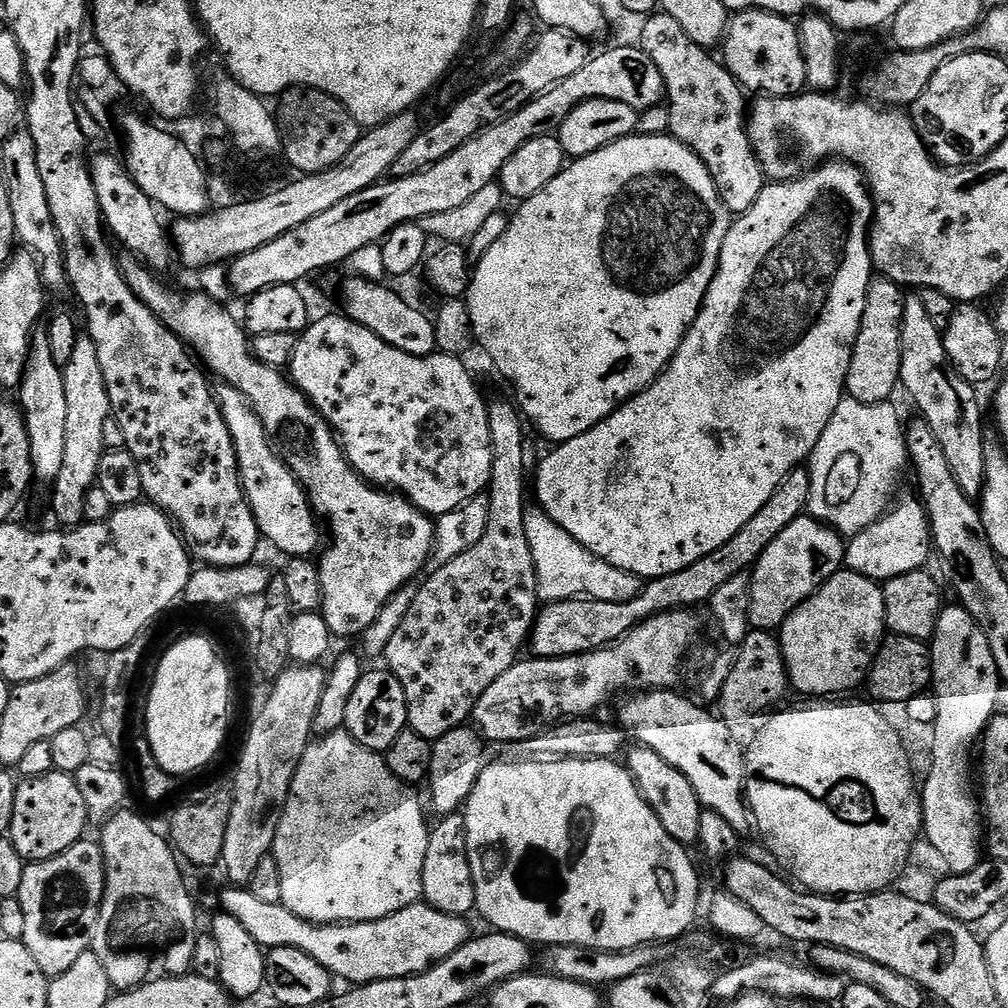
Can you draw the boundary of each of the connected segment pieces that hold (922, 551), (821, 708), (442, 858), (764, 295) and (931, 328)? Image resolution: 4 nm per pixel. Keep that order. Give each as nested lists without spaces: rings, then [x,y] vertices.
[[[919,499],[899,500],[876,523],[847,541],[846,564],[851,571],[883,582],[898,574],[919,572],[927,565],[934,548],[928,514]]]
[[[808,702],[805,703],[808,704],[805,708],[788,708],[785,712],[780,712],[781,710],[773,711],[763,721],[765,724],[757,730],[752,745],[747,745],[744,754],[746,803],[752,814],[755,831],[757,833],[760,831],[760,836],[764,839],[765,846],[772,851],[773,858],[785,868],[783,871],[801,889],[815,892],[818,896],[834,896],[837,898],[871,896],[873,892],[883,892],[891,889],[895,885],[892,883],[900,875],[905,875],[906,869],[909,867],[911,848],[916,840],[921,839],[922,836],[924,808],[920,805],[921,793],[918,791],[917,777],[913,775],[899,738],[879,714],[876,704],[872,702],[867,702],[868,704],[836,703],[840,702]]]
[[[463,815],[441,816],[431,825],[426,842],[426,862],[422,862],[422,900],[434,910],[467,917],[476,907],[474,874],[470,874],[470,854],[466,850],[466,822]]]
[[[824,162],[815,170],[803,175],[799,180],[789,180],[787,182],[772,182],[764,187],[762,194],[758,194],[758,202],[754,202],[754,206],[750,206],[750,210],[746,213],[737,215],[731,221],[728,233],[726,234],[726,242],[722,246],[722,254],[720,255],[720,265],[714,274],[714,278],[708,287],[706,298],[700,307],[698,318],[694,318],[694,322],[690,326],[690,330],[686,334],[686,338],[682,342],[682,346],[678,346],[678,350],[674,354],[674,358],[666,367],[652,385],[644,392],[640,392],[633,398],[623,404],[614,414],[610,414],[602,422],[598,422],[598,426],[594,426],[586,434],[582,434],[578,438],[570,438],[564,444],[557,444],[551,450],[552,453],[548,457],[541,459],[534,469],[536,475],[536,496],[539,507],[543,508],[554,523],[562,526],[562,530],[566,530],[566,534],[570,534],[578,541],[586,550],[590,550],[598,558],[602,558],[606,562],[610,562],[610,566],[618,566],[618,570],[626,570],[630,574],[641,578],[655,578],[665,576],[666,574],[674,574],[686,570],[686,566],[690,566],[694,562],[698,562],[702,558],[706,558],[706,554],[714,554],[714,550],[718,550],[722,546],[726,546],[726,542],[730,542],[730,538],[734,538],[734,534],[738,534],[738,530],[742,530],[742,526],[746,526],[746,522],[750,522],[750,518],[754,518],[754,514],[758,514],[758,510],[762,510],[762,506],[766,506],[766,502],[770,502],[770,498],[774,494],[774,490],[778,490],[778,486],[795,468],[801,467],[811,457],[814,446],[818,446],[818,438],[822,438],[822,430],[826,430],[826,426],[830,422],[830,418],[834,414],[834,410],[838,406],[838,402],[845,399],[846,374],[850,370],[850,358],[852,357],[852,343],[858,338],[858,330],[862,322],[862,314],[866,310],[866,290],[870,286],[874,275],[874,265],[872,263],[872,249],[870,247],[870,229],[874,219],[874,205],[872,202],[871,191],[865,181],[863,172],[856,167],[855,164],[847,162]]]
[[[918,294],[905,295],[902,306],[902,366],[900,367],[900,388],[908,391],[910,399],[916,403],[919,415],[934,430],[934,438],[938,438],[938,446],[942,446],[942,454],[946,454],[946,462],[950,465],[950,474],[954,474],[954,482],[958,482],[958,490],[969,498],[979,497],[984,491],[984,475],[986,474],[986,450],[989,445],[984,441],[984,412],[980,409],[980,400],[976,397],[977,389],[967,384],[954,370],[950,358],[946,354],[944,333],[934,326]]]

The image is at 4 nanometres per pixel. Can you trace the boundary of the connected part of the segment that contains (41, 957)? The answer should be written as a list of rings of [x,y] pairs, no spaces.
[[[82,838],[74,846],[70,846],[62,854],[49,860],[37,860],[24,865],[22,886],[19,901],[22,914],[26,914],[26,930],[24,931],[24,945],[26,950],[38,962],[38,970],[50,978],[66,974],[78,958],[92,946],[94,926],[98,922],[98,914],[104,897],[104,852],[95,839]]]

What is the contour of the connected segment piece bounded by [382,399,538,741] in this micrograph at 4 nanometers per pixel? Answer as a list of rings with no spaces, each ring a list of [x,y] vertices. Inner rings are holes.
[[[493,399],[488,405],[490,446],[492,447],[492,481],[488,483],[486,489],[488,497],[486,534],[482,534],[482,538],[478,538],[478,542],[474,542],[474,546],[470,546],[470,550],[462,550],[462,554],[458,554],[458,558],[441,563],[439,565],[440,569],[424,585],[421,583],[417,587],[416,596],[406,610],[406,618],[402,618],[402,622],[398,622],[398,630],[390,638],[390,646],[386,646],[382,657],[383,663],[388,663],[385,664],[387,671],[392,672],[394,678],[398,678],[398,682],[402,682],[402,690],[406,690],[408,728],[413,732],[422,734],[422,738],[430,741],[442,738],[442,734],[450,734],[450,730],[465,727],[471,721],[472,712],[476,708],[478,698],[482,698],[482,694],[486,694],[486,690],[490,690],[493,682],[498,678],[502,678],[502,674],[506,674],[506,670],[510,670],[510,666],[516,664],[518,657],[521,655],[520,647],[523,644],[525,647],[532,631],[532,623],[536,620],[538,582],[536,581],[536,571],[534,570],[534,554],[530,554],[530,542],[526,542],[526,522],[524,521],[526,511],[526,503],[524,504],[524,475],[526,475],[524,466],[524,450],[526,447],[524,428],[526,429],[526,424],[522,419],[519,407],[511,399],[508,400],[495,401]]]

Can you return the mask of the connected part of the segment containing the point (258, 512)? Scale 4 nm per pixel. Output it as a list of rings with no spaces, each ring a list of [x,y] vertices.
[[[221,383],[219,387],[215,389],[216,401],[222,410],[222,418],[226,418],[226,430],[230,430],[230,438],[234,442],[240,481],[261,537],[269,540],[278,551],[285,552],[285,557],[311,557],[311,552],[315,553],[321,547],[322,524],[312,511],[308,493],[276,455],[258,414],[254,414],[246,397],[229,384]]]

